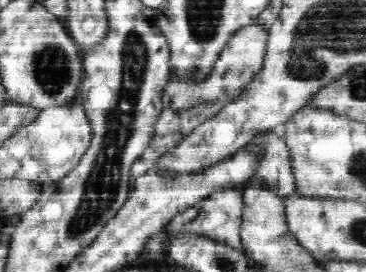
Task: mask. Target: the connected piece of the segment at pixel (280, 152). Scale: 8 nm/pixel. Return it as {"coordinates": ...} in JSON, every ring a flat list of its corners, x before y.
{"coordinates":[[274,130,257,132,249,145,261,149,261,160,259,160,259,168,248,182,259,180,265,188,280,197,296,194,289,147,282,133]]}

